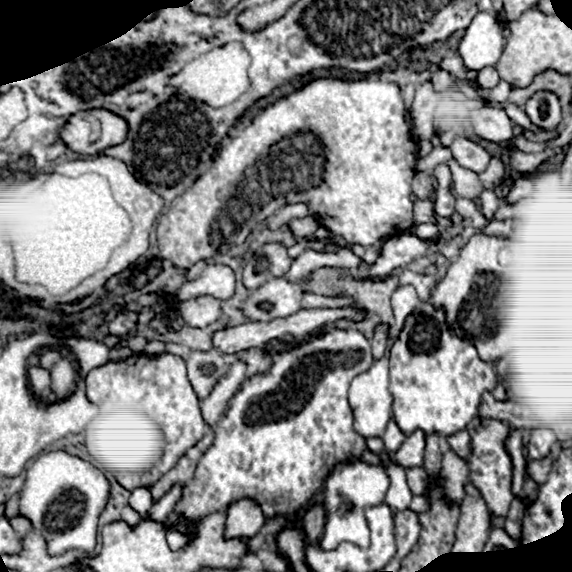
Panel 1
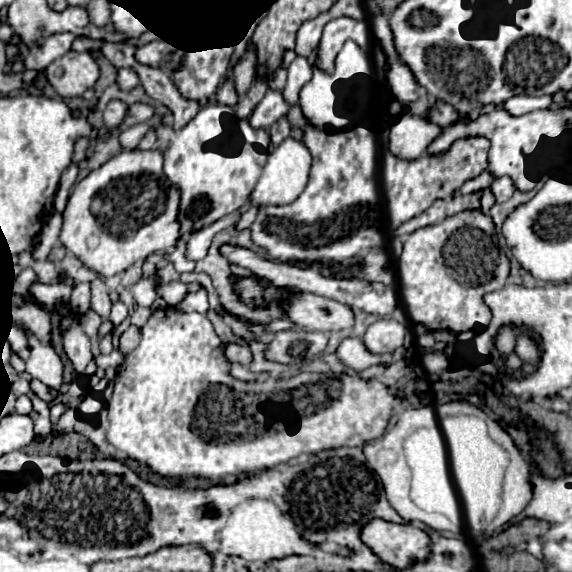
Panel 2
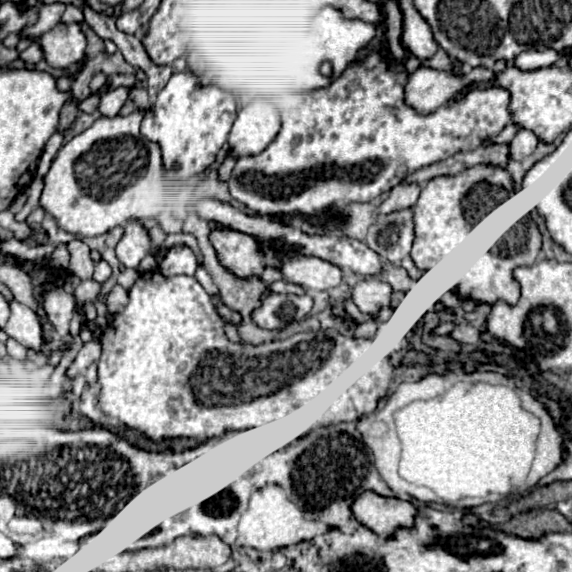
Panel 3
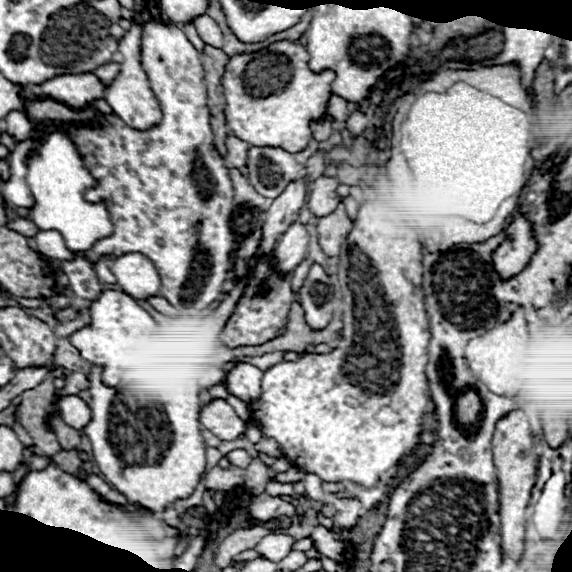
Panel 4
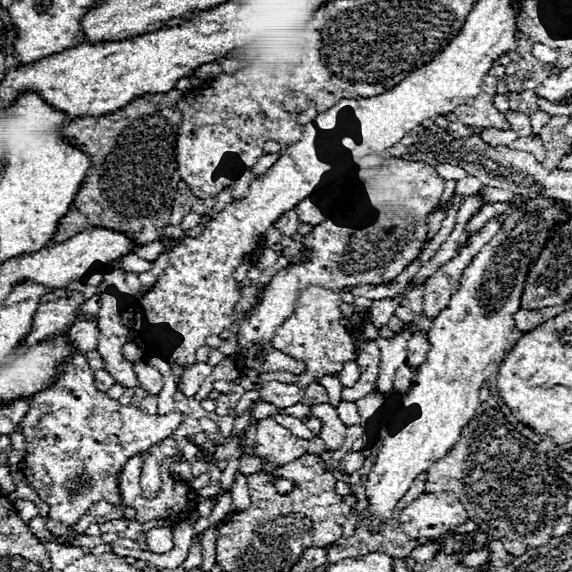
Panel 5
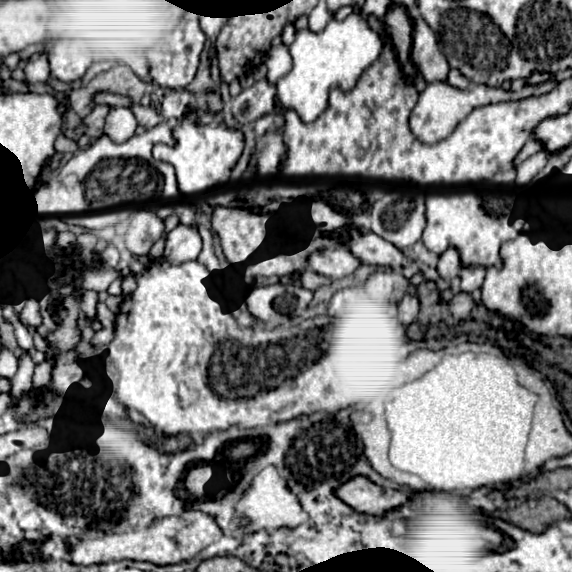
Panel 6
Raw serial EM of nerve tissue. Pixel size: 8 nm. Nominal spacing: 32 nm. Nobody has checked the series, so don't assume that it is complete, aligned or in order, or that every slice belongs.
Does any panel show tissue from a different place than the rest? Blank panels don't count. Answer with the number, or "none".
5

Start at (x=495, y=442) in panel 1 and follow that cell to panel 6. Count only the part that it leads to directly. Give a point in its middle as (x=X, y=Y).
(x=174, y=62)

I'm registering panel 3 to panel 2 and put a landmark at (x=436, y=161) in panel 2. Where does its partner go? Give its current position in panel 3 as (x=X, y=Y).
(x=453, y=113)

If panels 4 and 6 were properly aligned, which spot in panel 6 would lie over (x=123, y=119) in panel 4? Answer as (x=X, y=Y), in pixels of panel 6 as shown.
(x=415, y=106)

